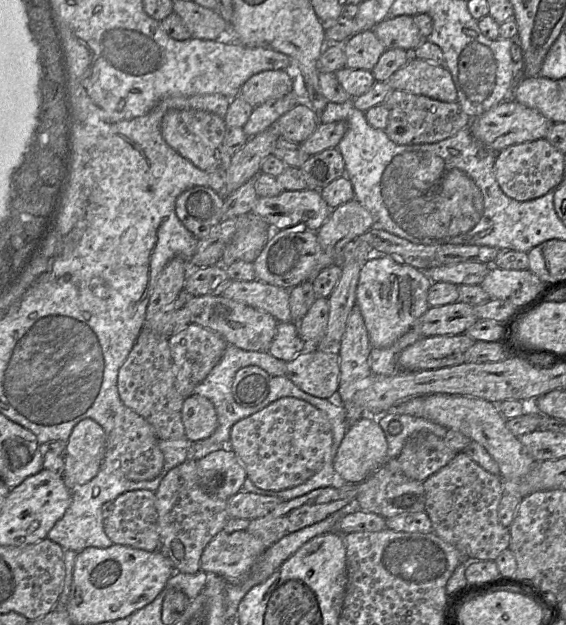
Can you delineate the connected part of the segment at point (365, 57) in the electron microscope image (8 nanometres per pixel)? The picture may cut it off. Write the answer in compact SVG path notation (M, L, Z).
M373 30L359 32L344 43L346 67L371 71L385 51Z

